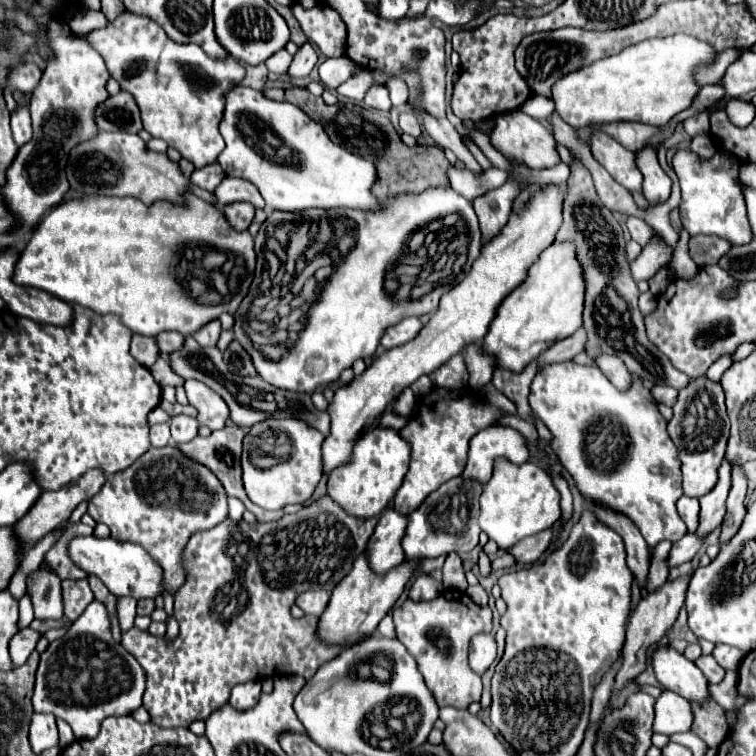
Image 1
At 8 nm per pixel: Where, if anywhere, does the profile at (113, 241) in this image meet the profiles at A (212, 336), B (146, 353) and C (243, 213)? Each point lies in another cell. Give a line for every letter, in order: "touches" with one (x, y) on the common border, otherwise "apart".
A: touches (204, 324)
B: touches (145, 334)
C: touches (229, 224)

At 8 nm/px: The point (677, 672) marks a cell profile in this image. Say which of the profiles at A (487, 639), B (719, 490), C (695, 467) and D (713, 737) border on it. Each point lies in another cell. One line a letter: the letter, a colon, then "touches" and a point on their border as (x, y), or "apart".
A: apart
B: apart
C: apart
D: touches (700, 702)

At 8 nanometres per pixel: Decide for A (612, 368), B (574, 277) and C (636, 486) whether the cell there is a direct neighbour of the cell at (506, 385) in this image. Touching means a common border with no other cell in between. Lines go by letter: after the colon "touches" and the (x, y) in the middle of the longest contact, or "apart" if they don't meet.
A: apart
B: touches (514, 371)
C: touches (529, 392)

